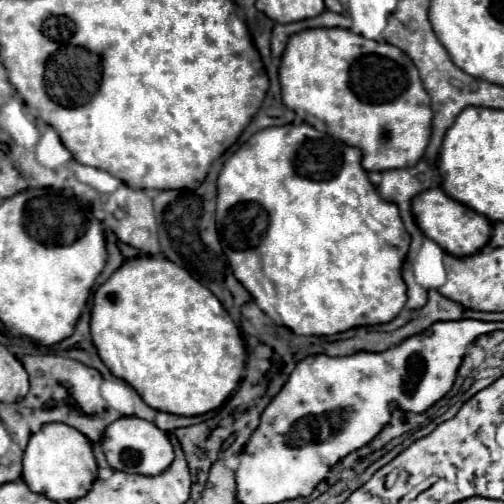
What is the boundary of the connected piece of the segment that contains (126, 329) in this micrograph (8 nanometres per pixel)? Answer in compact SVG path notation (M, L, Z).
M138 256L126 260L94 292L90 330L92 342L108 370L116 378L132 384L140 398L154 410L178 416L200 416L222 406L240 384L246 356L238 326L208 288L166 258Z

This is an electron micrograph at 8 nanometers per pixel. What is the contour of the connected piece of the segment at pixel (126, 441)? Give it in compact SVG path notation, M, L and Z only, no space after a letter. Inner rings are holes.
M130 416L130 418L118 418L116 422L112 422L102 438L102 450L106 454L108 464L114 470L122 470L128 474L160 474L164 472L170 462L174 460L174 452L172 452L172 444L166 436L166 432L162 432L160 428L156 428L152 422Z

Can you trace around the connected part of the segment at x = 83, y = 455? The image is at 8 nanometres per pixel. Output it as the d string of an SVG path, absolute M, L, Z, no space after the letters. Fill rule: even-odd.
M44 424L40 432L30 436L22 462L22 480L28 484L28 488L32 492L46 494L46 498L54 502L72 502L86 496L98 476L98 466L90 440L68 424Z

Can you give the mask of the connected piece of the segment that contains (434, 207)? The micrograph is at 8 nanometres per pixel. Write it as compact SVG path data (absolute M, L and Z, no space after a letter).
M442 188L426 190L414 196L412 212L424 236L430 240L436 240L436 244L440 244L440 248L444 248L452 256L470 256L478 252L482 246L488 244L492 234L492 222L486 216L476 214L472 208L468 208L458 200L452 200Z

